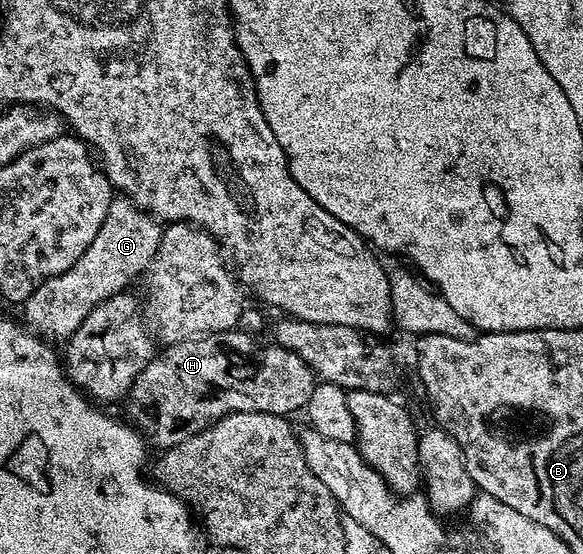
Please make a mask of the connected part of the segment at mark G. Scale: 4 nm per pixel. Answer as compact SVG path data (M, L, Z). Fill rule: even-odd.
M117 196L110 203L110 211L106 211L106 219L102 219L102 227L98 227L98 235L94 235L94 243L82 251L78 263L62 271L62 275L46 279L34 295L24 300L23 324L36 336L53 342L63 342L71 337L74 331L78 331L82 319L86 319L98 303L127 290L128 284L147 270L154 259L154 251L158 251L161 232L161 222L152 214L139 209L127 197Z

